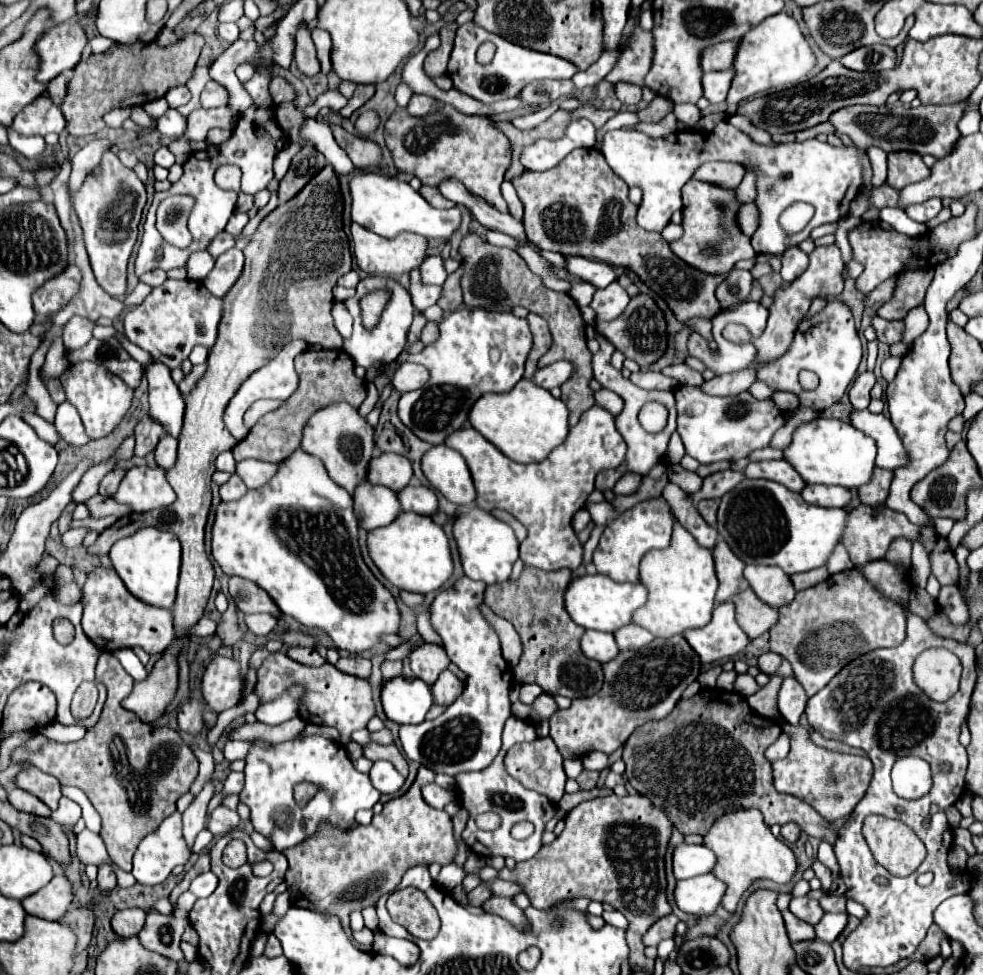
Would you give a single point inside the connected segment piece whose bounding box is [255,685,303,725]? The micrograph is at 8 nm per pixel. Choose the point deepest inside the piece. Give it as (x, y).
(285, 708)

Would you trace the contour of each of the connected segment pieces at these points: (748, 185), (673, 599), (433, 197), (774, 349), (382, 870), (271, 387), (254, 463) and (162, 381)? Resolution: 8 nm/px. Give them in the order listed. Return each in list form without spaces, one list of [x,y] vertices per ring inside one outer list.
[[[751,171],[745,175],[741,185],[735,189],[735,195],[739,197],[735,199],[737,203],[751,203],[755,199],[755,175]]]
[[[675,523],[673,539],[667,549],[653,549],[647,557],[643,557],[639,567],[639,583],[647,587],[647,603],[637,609],[633,621],[653,633],[655,637],[671,637],[683,633],[685,629],[703,627],[711,621],[711,613],[715,607],[715,561],[711,549],[701,547],[693,537]]]
[[[421,187],[419,193],[421,193],[421,197],[423,197],[427,203],[431,203],[431,205],[437,207],[437,209],[447,209],[447,207],[453,207],[453,205],[455,205],[453,201],[447,201],[447,199],[439,193],[437,187]]]
[[[827,245],[827,247],[815,247],[815,251],[809,255],[811,263],[807,267],[807,271],[797,277],[793,283],[789,283],[787,287],[779,287],[773,295],[773,305],[769,307],[769,321],[767,321],[767,329],[763,331],[761,337],[757,337],[753,343],[757,343],[757,351],[759,351],[759,359],[757,363],[767,363],[773,361],[775,357],[781,357],[787,351],[787,345],[793,339],[793,333],[797,329],[797,325],[801,323],[801,319],[807,315],[807,309],[811,305],[811,301],[815,297],[837,297],[843,291],[843,259],[841,259],[841,251],[837,245]]]
[[[421,766],[415,778],[415,783],[411,785],[411,789],[395,799],[389,799],[383,805],[383,811],[379,815],[373,817],[373,821],[369,825],[351,825],[347,829],[339,829],[327,821],[323,821],[319,825],[319,829],[303,843],[285,849],[283,855],[289,859],[289,869],[285,875],[285,883],[289,885],[289,901],[291,903],[309,903],[307,907],[311,911],[317,911],[321,915],[327,917],[337,917],[341,921],[343,931],[349,931],[349,915],[353,911],[363,911],[365,907],[371,907],[379,901],[381,895],[389,895],[397,889],[397,885],[401,883],[401,877],[405,875],[407,869],[415,867],[415,865],[431,865],[431,863],[439,863],[439,865],[447,865],[453,861],[455,853],[457,853],[457,839],[453,837],[453,825],[451,825],[451,817],[445,811],[437,811],[433,807],[429,807],[423,797],[421,797],[421,787],[425,783],[433,782],[436,773]]]
[[[291,341],[291,343],[287,343],[287,345],[281,349],[281,353],[279,353],[273,361],[269,361],[265,367],[261,367],[259,371],[255,371],[255,373],[241,385],[241,389],[239,389],[239,391],[235,393],[235,397],[229,401],[229,405],[227,405],[227,409],[225,409],[225,415],[223,415],[223,421],[225,421],[227,429],[231,431],[231,435],[237,437],[237,441],[241,441],[241,439],[247,435],[247,429],[245,429],[245,425],[243,425],[243,415],[245,415],[245,411],[247,411],[255,401],[259,401],[259,399],[279,399],[279,401],[285,401],[285,399],[289,399],[289,397],[295,393],[295,389],[297,389],[297,385],[299,385],[299,377],[297,377],[297,373],[295,373],[293,359],[295,359],[299,353],[307,351],[307,349],[309,349],[309,345],[307,345],[305,341]]]
[[[245,459],[237,463],[237,475],[243,479],[247,489],[263,487],[275,475],[277,463],[265,463],[259,459]]]
[[[151,361],[145,365],[145,375],[149,381],[149,415],[159,421],[167,429],[167,433],[179,437],[185,403],[171,379],[167,365],[163,365],[161,361]]]

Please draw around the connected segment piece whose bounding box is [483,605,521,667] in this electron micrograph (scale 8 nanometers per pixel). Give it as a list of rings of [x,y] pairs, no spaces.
[[[483,605],[483,615],[491,621],[491,625],[495,627],[495,631],[499,633],[501,645],[503,645],[503,657],[505,661],[515,667],[521,659],[521,639],[517,635],[517,631],[513,629],[513,625],[501,617],[497,617],[487,605]]]

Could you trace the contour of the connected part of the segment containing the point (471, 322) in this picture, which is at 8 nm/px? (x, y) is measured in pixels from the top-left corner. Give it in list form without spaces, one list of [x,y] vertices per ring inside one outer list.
[[[457,309],[453,313],[449,313],[441,323],[441,337],[437,343],[425,347],[421,353],[417,355],[409,355],[409,353],[401,353],[397,357],[397,361],[393,361],[393,365],[399,365],[409,361],[409,363],[419,363],[425,365],[429,371],[429,381],[423,385],[423,389],[417,389],[413,393],[405,393],[399,399],[399,419],[403,421],[403,425],[407,425],[417,437],[421,437],[423,441],[431,443],[431,445],[439,445],[445,441],[447,435],[451,435],[453,431],[461,429],[463,423],[467,421],[469,409],[471,405],[483,395],[483,393],[503,393],[513,389],[513,385],[517,385],[517,381],[523,377],[523,365],[527,361],[527,355],[533,347],[533,335],[529,331],[527,319],[519,319],[509,311],[487,311],[487,309]]]

